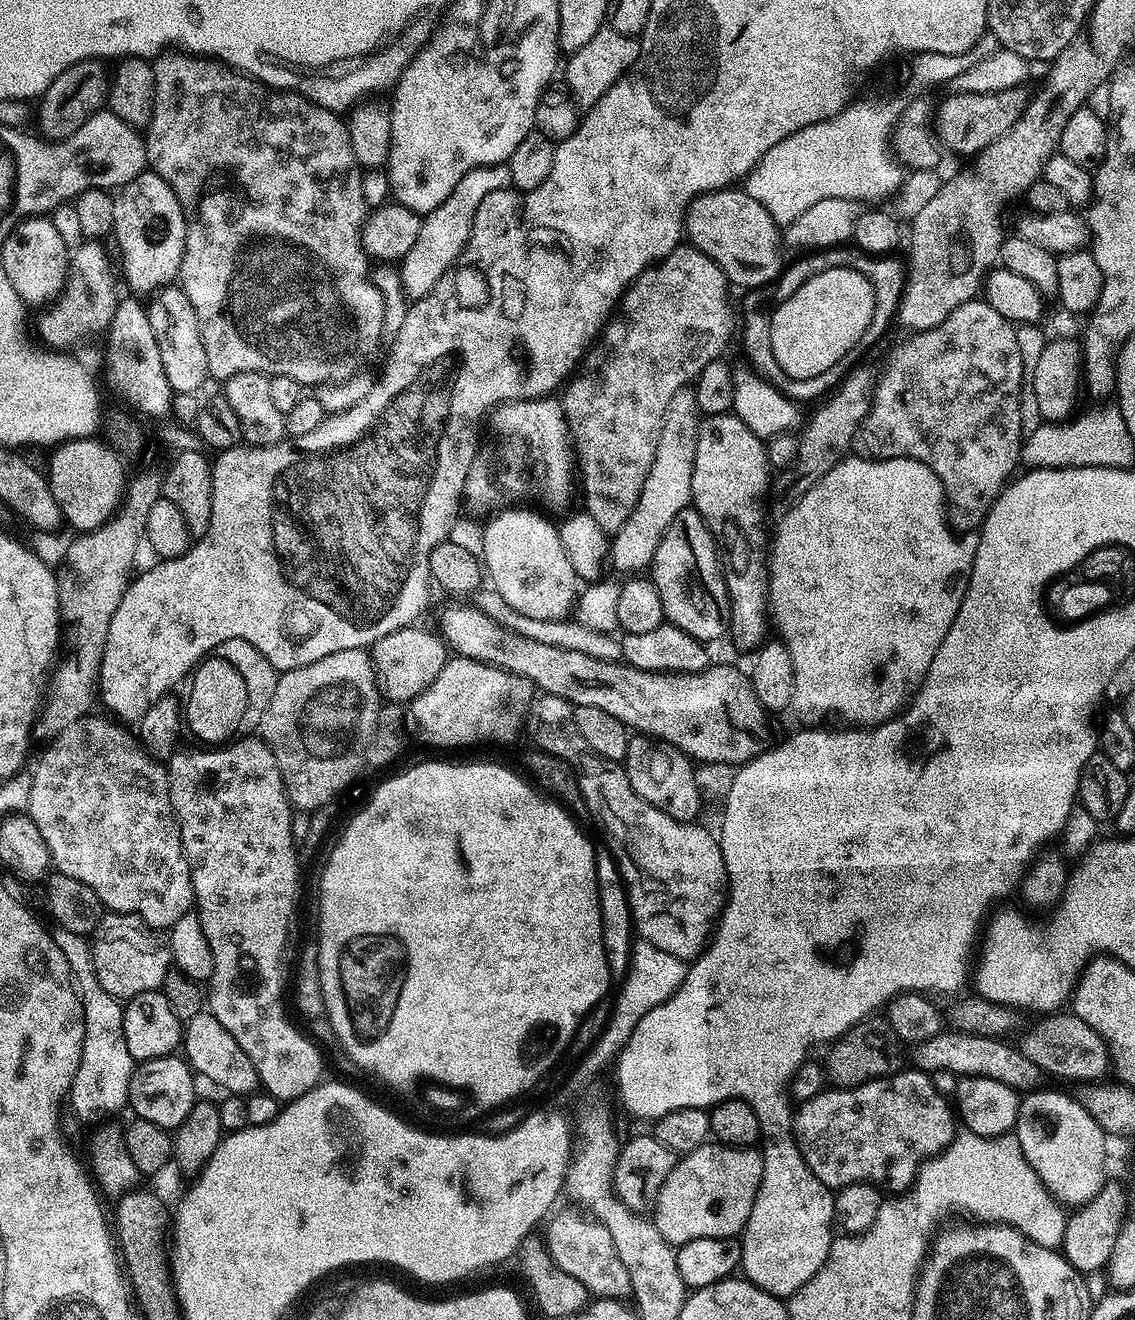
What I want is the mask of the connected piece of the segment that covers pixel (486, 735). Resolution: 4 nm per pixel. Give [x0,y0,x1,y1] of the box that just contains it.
[410,655,533,748]

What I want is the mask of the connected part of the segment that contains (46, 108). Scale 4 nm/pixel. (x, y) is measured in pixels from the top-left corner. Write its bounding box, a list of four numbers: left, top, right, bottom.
[39,60,110,142]

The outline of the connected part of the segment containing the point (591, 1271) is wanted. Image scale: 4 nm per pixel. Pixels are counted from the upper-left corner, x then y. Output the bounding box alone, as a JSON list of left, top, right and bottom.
[542,1207,632,1297]

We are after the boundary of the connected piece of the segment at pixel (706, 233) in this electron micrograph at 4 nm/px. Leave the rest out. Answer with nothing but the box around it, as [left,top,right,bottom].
[684,186,782,290]

